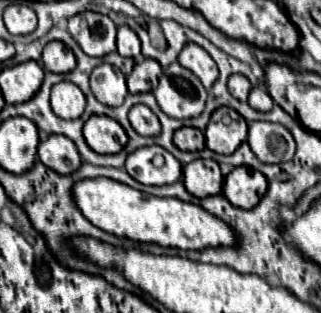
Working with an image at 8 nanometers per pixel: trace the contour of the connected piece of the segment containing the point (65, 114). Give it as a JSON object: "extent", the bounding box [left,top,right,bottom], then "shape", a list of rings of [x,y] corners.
{"extent":[50,80,86,118],"shape":[[[64,80],[52,86],[50,106],[54,114],[60,118],[80,118],[86,106],[86,98],[76,84]]]}

